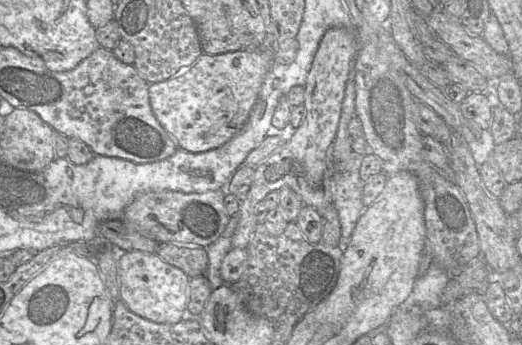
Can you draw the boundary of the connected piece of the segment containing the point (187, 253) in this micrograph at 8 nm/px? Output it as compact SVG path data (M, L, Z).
M160 243L155 254L180 269L189 279L204 276L208 266L206 249L199 245Z

